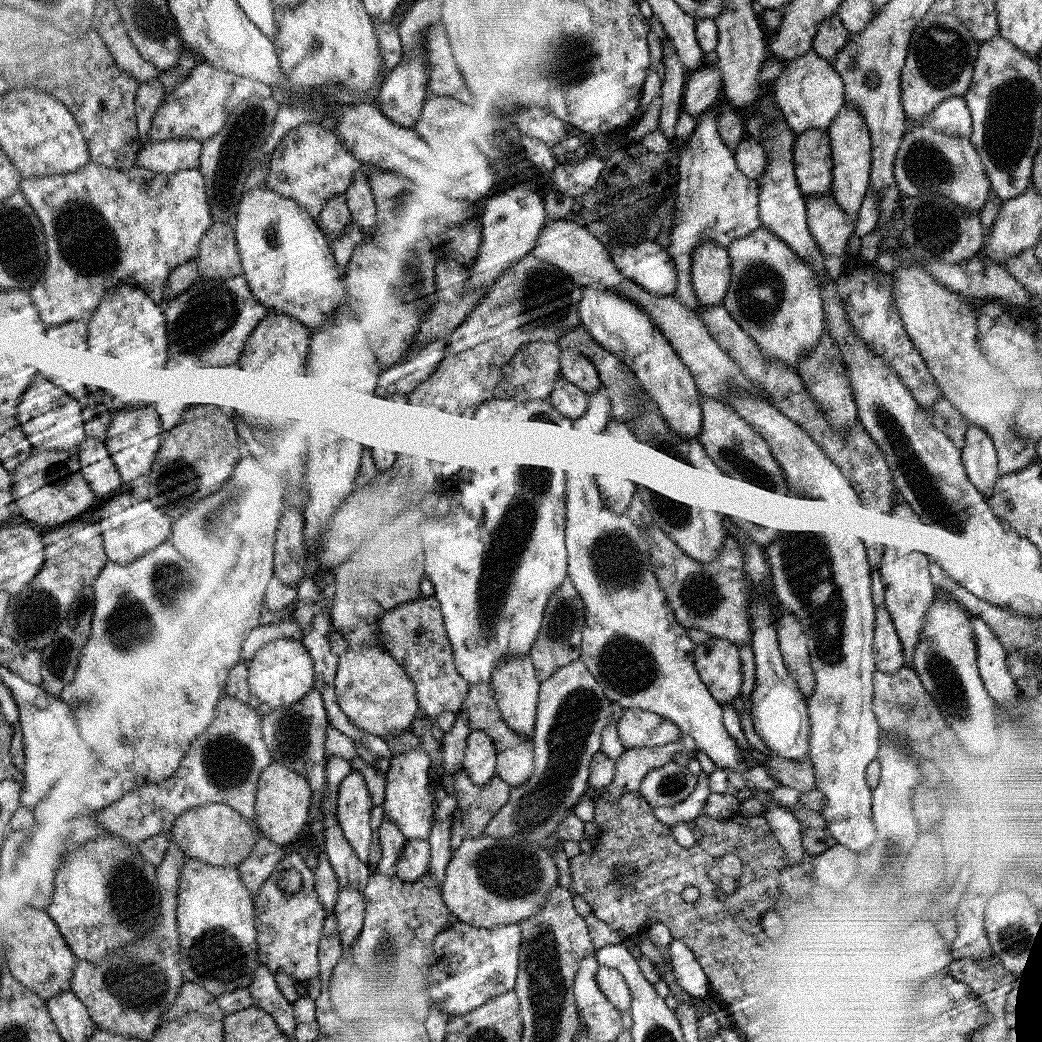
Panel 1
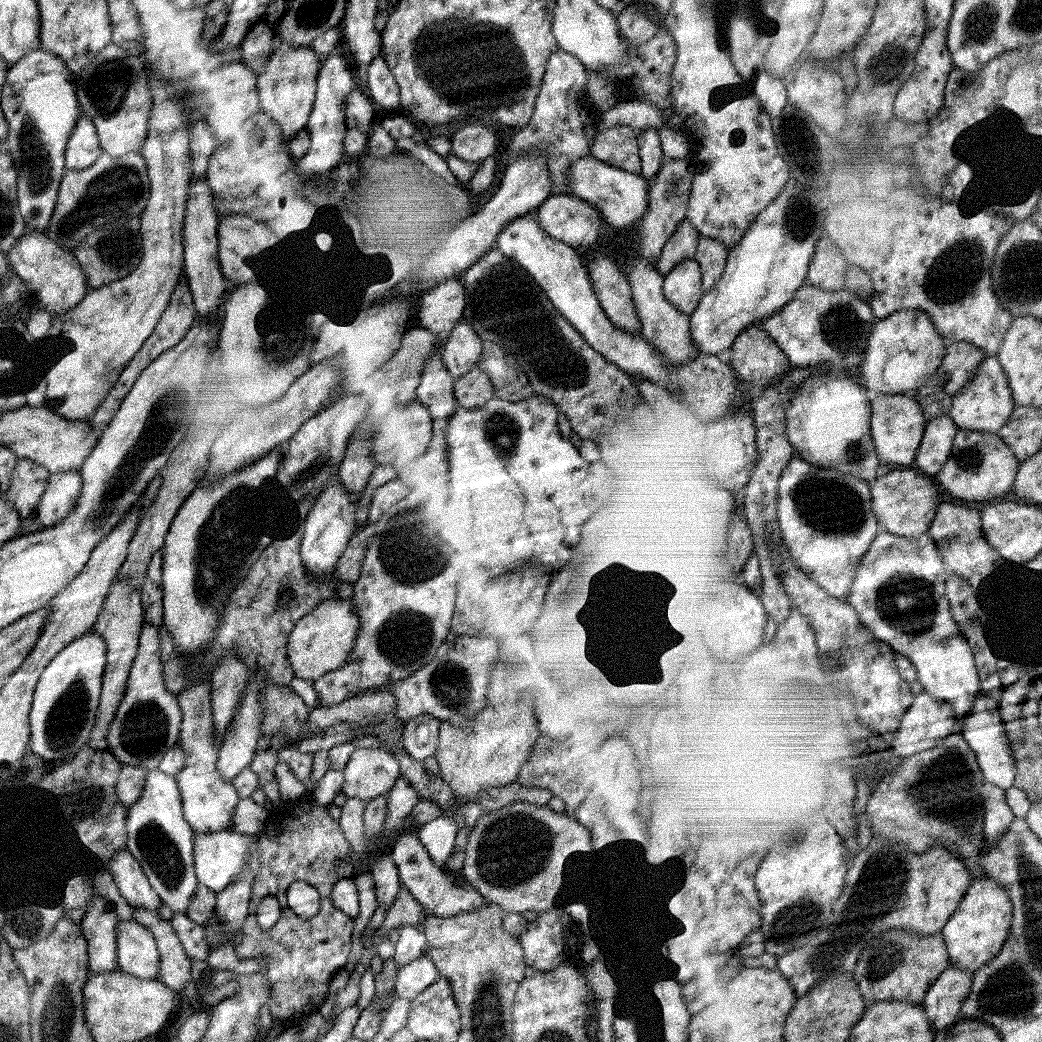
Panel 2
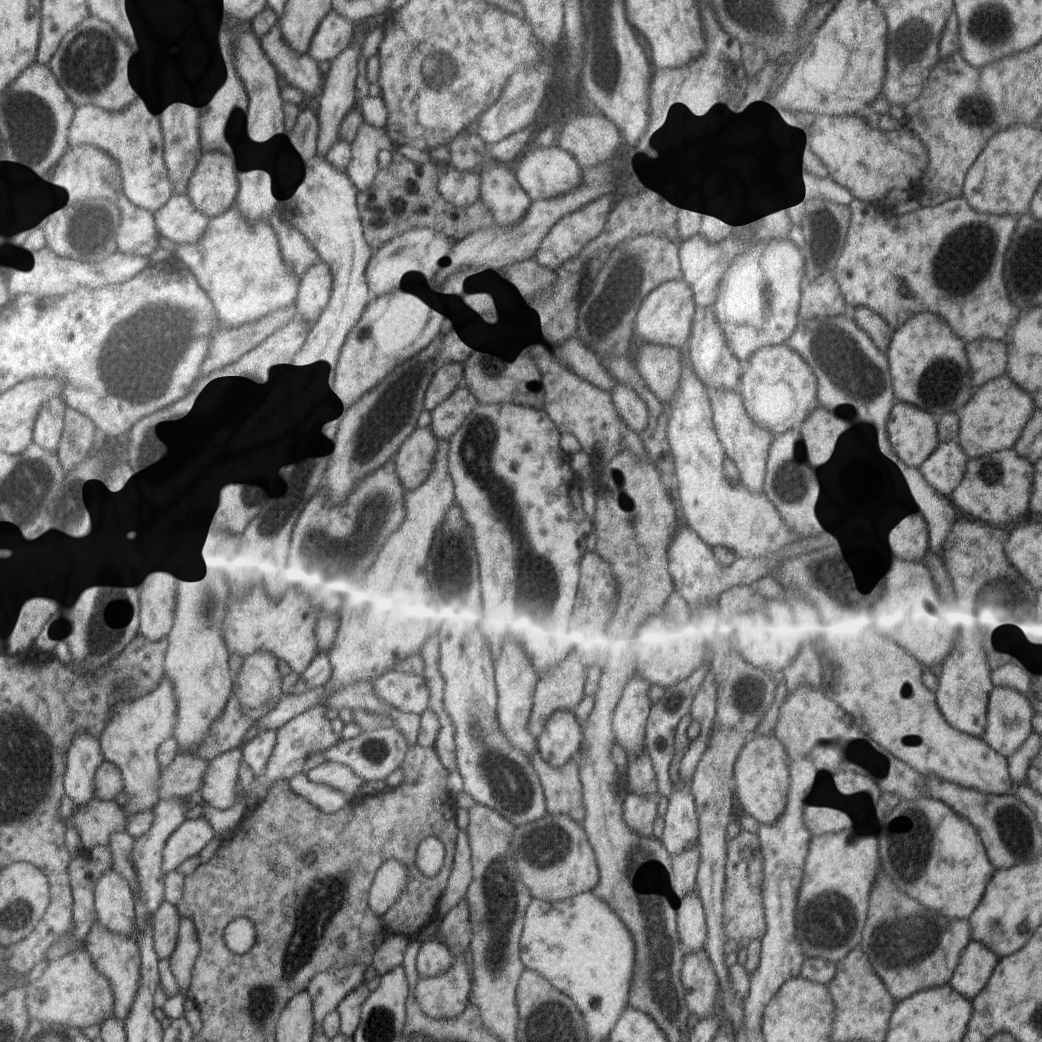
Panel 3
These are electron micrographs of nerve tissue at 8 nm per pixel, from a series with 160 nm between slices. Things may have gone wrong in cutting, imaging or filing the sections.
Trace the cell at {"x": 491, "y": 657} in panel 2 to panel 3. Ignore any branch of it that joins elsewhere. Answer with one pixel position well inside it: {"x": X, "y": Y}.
{"x": 496, "y": 775}

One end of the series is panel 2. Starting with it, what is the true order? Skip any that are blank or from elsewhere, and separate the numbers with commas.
2, 1, 3

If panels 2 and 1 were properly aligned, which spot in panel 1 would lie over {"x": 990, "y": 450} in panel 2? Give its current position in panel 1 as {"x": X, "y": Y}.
{"x": 49, "y": 463}

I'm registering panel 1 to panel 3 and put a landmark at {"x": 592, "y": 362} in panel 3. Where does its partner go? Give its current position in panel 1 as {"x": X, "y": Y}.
{"x": 439, "y": 354}

